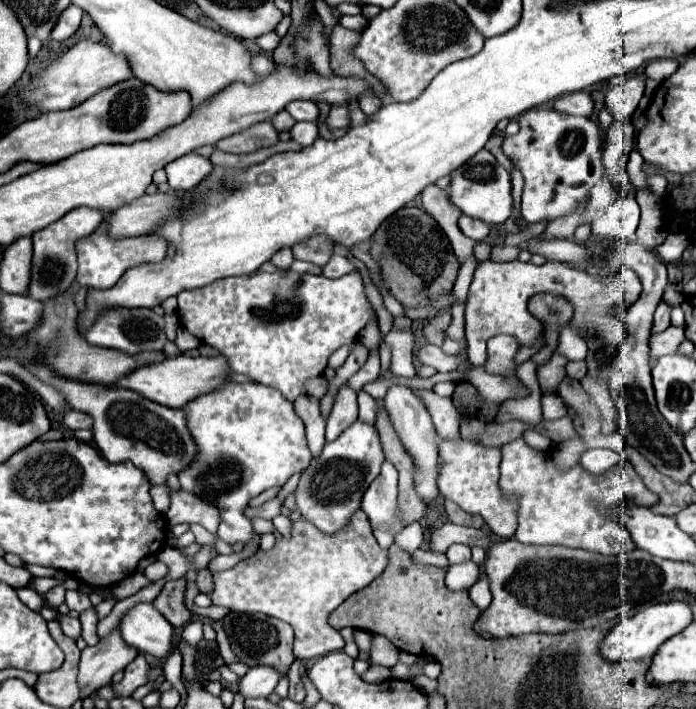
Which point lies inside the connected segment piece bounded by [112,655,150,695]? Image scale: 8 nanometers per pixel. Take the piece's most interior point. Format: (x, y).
(136, 674)

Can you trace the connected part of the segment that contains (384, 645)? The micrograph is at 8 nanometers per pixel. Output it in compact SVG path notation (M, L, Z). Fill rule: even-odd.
M374 635L372 639L372 651L370 651L370 663L372 665L384 665L394 667L398 661L398 649L382 635Z

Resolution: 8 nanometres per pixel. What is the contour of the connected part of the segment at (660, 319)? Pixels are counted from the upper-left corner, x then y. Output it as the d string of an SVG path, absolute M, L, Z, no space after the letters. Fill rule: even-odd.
M664 299L658 303L656 307L656 313L654 313L654 333L656 331L664 331L668 325L670 325L670 311L672 311L672 305L668 305Z

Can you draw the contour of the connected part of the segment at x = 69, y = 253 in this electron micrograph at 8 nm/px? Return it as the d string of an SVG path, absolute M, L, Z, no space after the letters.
M78 207L78 209L72 209L70 213L66 213L56 223L52 223L32 235L34 261L32 261L32 283L30 283L28 297L38 299L38 301L52 299L52 295L60 295L60 291L66 291L72 285L72 281L76 277L76 269L78 269L74 243L80 237L92 235L98 229L98 225L102 223L102 219L104 219L104 213L100 209Z

